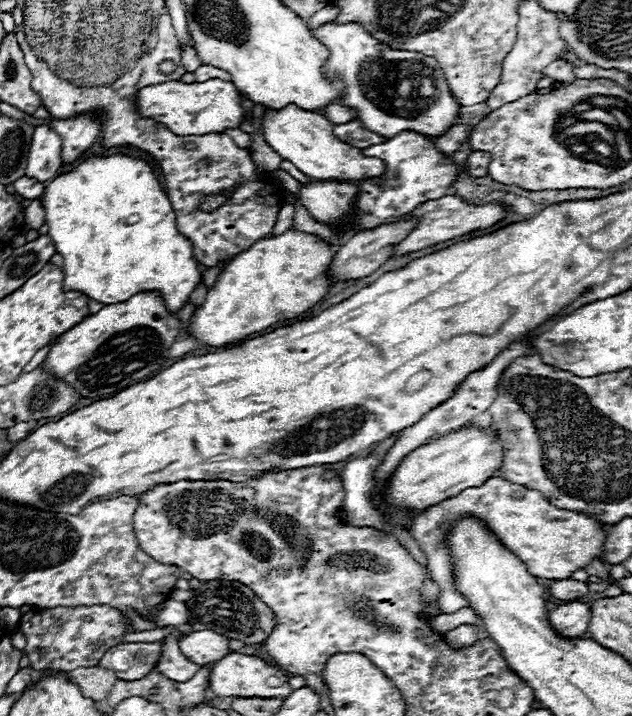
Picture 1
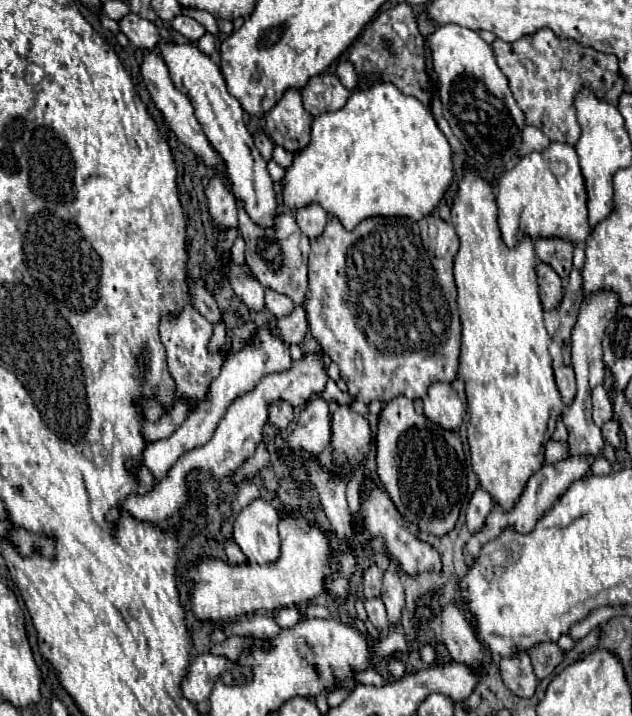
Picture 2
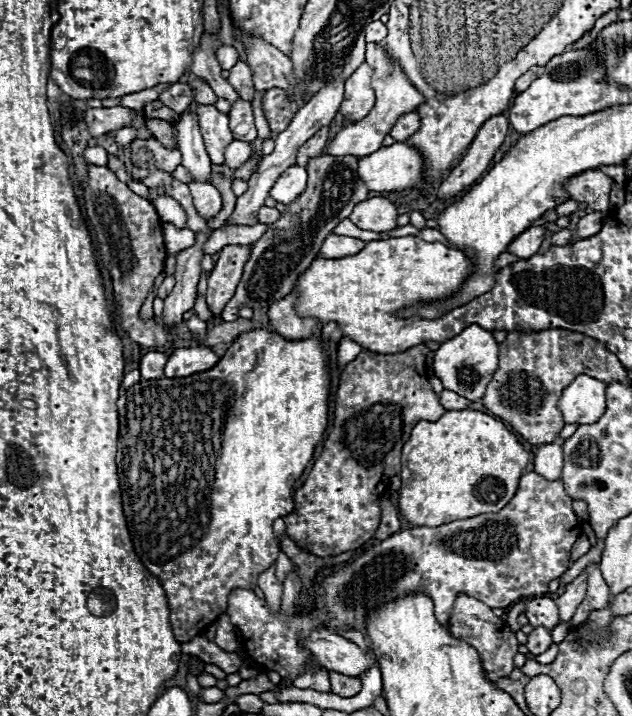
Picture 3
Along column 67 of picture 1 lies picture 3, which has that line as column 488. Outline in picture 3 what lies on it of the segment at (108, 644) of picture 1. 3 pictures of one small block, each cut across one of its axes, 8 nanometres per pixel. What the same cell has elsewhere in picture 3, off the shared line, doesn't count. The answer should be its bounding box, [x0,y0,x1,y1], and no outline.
[450,594,518,678]

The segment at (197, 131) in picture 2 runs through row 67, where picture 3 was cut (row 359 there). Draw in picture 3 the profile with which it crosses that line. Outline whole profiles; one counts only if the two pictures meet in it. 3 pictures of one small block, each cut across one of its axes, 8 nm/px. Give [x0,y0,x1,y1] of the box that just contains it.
[140,352,166,380]

